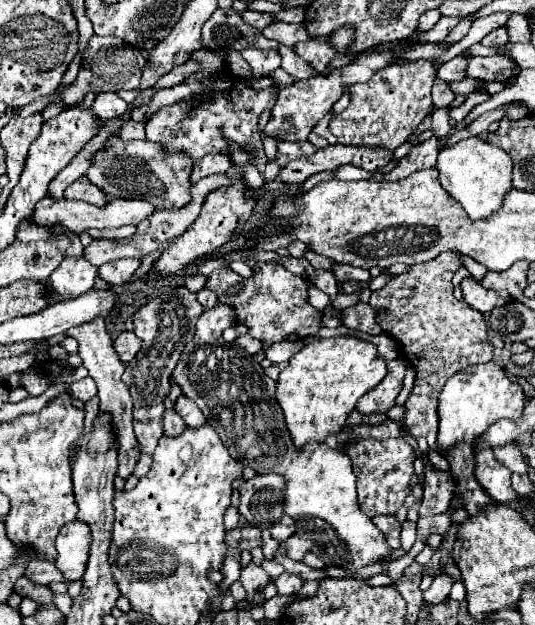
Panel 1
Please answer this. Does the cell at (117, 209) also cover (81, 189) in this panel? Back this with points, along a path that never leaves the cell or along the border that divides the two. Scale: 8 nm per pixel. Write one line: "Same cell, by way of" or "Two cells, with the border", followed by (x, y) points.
Two cells, with the border (64, 199), (79, 200), (99, 207), (104, 207), (106, 206), (106, 204), (109, 204), (111, 202), (111, 199)

